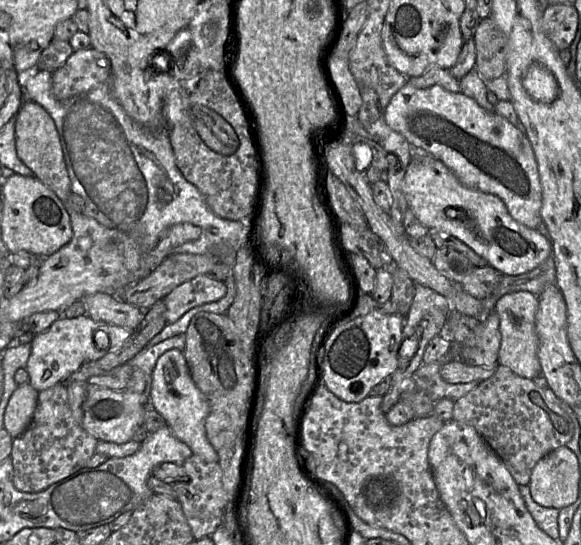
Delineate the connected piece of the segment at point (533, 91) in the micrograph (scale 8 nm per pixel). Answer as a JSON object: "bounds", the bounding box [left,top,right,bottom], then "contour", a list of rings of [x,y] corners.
{"bounds":[523,63,559,103],"contour":[[[539,63],[529,66],[523,78],[523,86],[534,100],[541,103],[552,103],[559,94],[554,76]]]}

